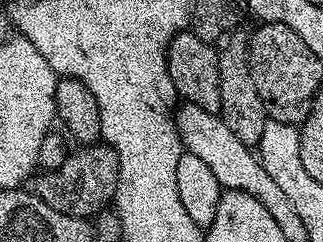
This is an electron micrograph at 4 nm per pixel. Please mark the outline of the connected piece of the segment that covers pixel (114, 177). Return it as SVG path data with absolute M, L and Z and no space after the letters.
M104 142L81 146L70 151L66 160L58 169L42 171L36 177L35 194L51 210L59 210L59 214L80 216L82 218L96 217L98 212L106 211L114 199L119 182L119 156L115 150Z

